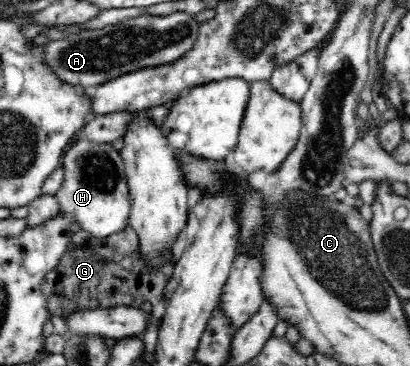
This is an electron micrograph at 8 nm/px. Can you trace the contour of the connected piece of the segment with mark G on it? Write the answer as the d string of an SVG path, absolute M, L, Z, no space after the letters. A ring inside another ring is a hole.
M129 224L123 231L104 238L79 230L71 238L58 266L45 274L42 290L46 297L47 310L51 315L61 315L65 318L81 309L127 306L162 317L166 310L165 286L171 279L170 271L176 259L171 247L171 253L163 257L163 265L152 269L152 265L140 251L138 233Z

